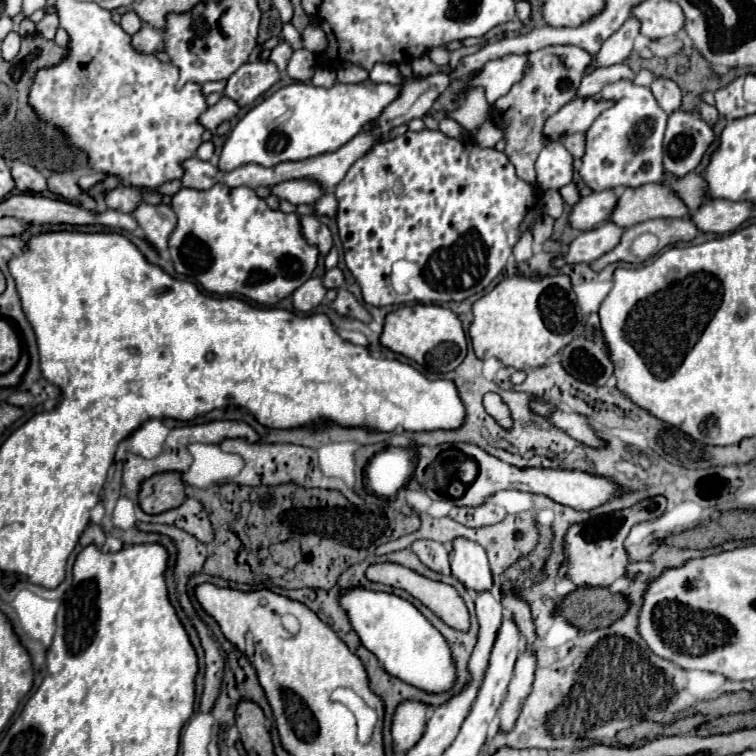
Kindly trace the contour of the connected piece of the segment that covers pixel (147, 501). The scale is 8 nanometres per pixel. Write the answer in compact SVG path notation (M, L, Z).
M160 473L140 487L140 507L146 513L162 513L180 507L186 499L186 485L180 473Z

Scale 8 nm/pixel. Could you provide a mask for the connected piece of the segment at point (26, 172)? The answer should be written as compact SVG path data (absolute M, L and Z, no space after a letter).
M10 161L12 179L16 183L16 189L20 193L42 193L46 191L46 177L38 173L32 165L26 165L22 161Z

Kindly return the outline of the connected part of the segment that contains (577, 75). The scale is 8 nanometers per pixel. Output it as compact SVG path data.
M556 45L534 51L530 53L530 69L526 71L524 79L494 103L494 109L500 113L500 127L504 131L504 141L506 141L504 153L514 165L516 175L520 179L534 185L536 155L542 151L546 143L546 137L542 133L544 123L556 111L560 111L560 107L564 107L568 101L576 97L580 81L586 75L590 61L592 55L576 45Z

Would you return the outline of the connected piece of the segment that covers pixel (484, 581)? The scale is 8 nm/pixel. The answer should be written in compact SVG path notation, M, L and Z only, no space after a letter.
M464 537L452 539L452 559L450 559L452 575L458 577L468 591L486 591L492 587L494 579L488 567L486 551Z

